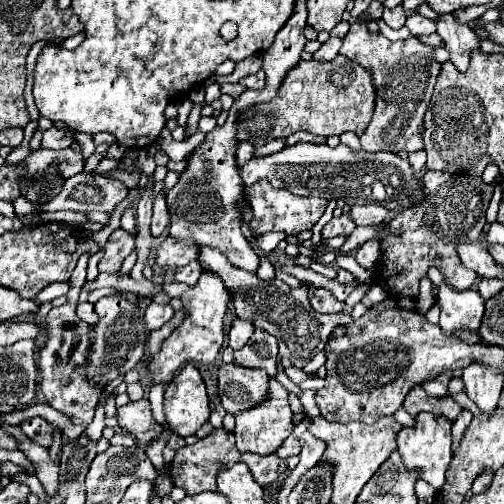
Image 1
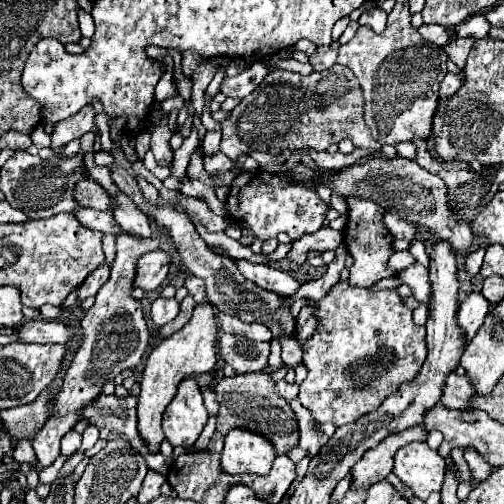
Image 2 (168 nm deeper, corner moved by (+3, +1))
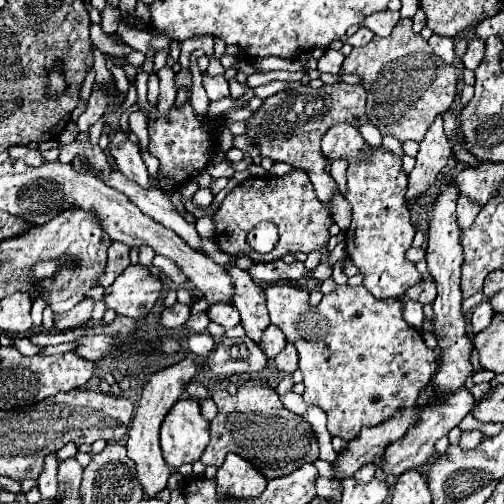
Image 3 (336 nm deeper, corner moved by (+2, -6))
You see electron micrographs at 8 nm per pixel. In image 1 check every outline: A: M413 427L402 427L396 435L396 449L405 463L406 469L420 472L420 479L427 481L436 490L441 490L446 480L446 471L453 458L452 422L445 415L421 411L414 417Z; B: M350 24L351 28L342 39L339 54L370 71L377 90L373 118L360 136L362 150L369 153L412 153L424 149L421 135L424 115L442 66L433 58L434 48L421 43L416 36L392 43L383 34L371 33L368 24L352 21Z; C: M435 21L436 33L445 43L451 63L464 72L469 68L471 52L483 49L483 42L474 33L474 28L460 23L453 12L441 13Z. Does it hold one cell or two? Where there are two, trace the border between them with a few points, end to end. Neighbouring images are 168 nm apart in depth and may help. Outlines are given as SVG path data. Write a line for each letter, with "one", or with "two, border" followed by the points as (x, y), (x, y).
A: one
B: one
C: one

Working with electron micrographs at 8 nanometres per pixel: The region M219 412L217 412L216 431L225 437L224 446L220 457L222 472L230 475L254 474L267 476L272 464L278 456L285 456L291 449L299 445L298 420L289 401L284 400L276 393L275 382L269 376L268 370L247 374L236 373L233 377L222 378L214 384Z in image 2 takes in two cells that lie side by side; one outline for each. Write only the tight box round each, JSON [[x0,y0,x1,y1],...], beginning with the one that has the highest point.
[[214,370,299,457],[220,428,276,476]]

